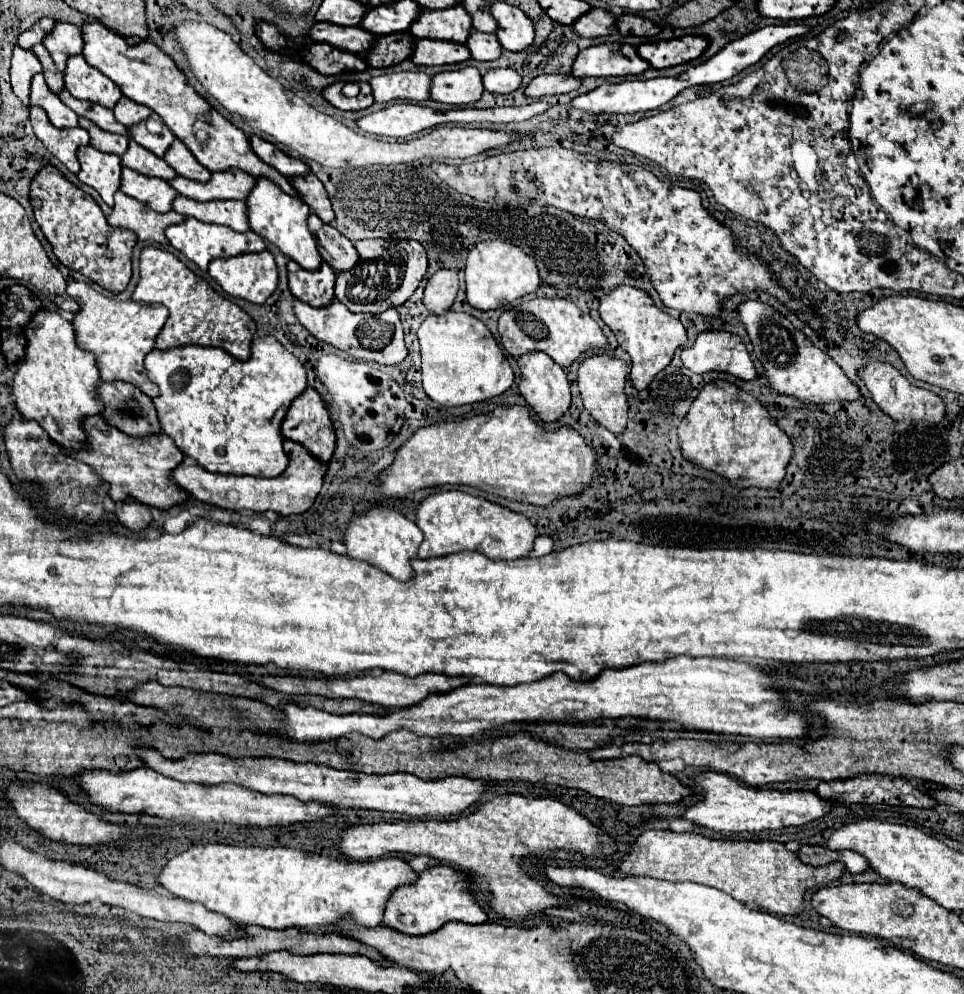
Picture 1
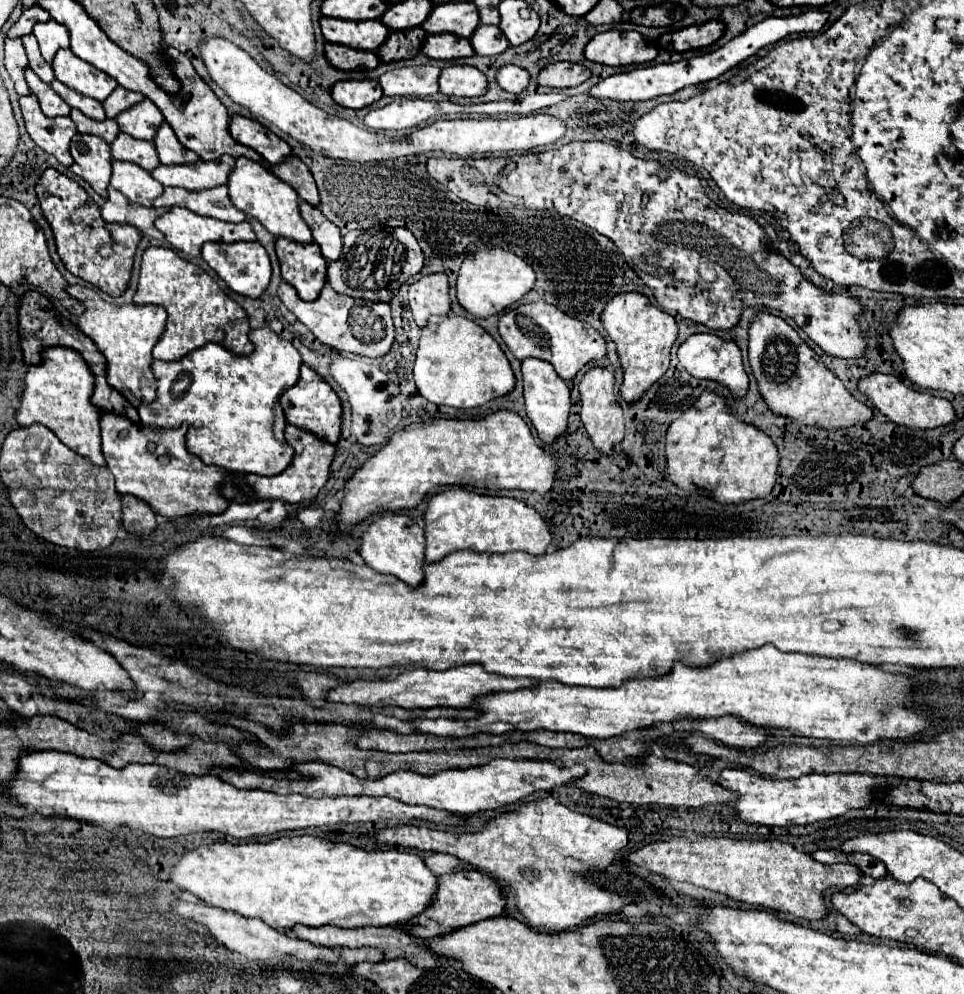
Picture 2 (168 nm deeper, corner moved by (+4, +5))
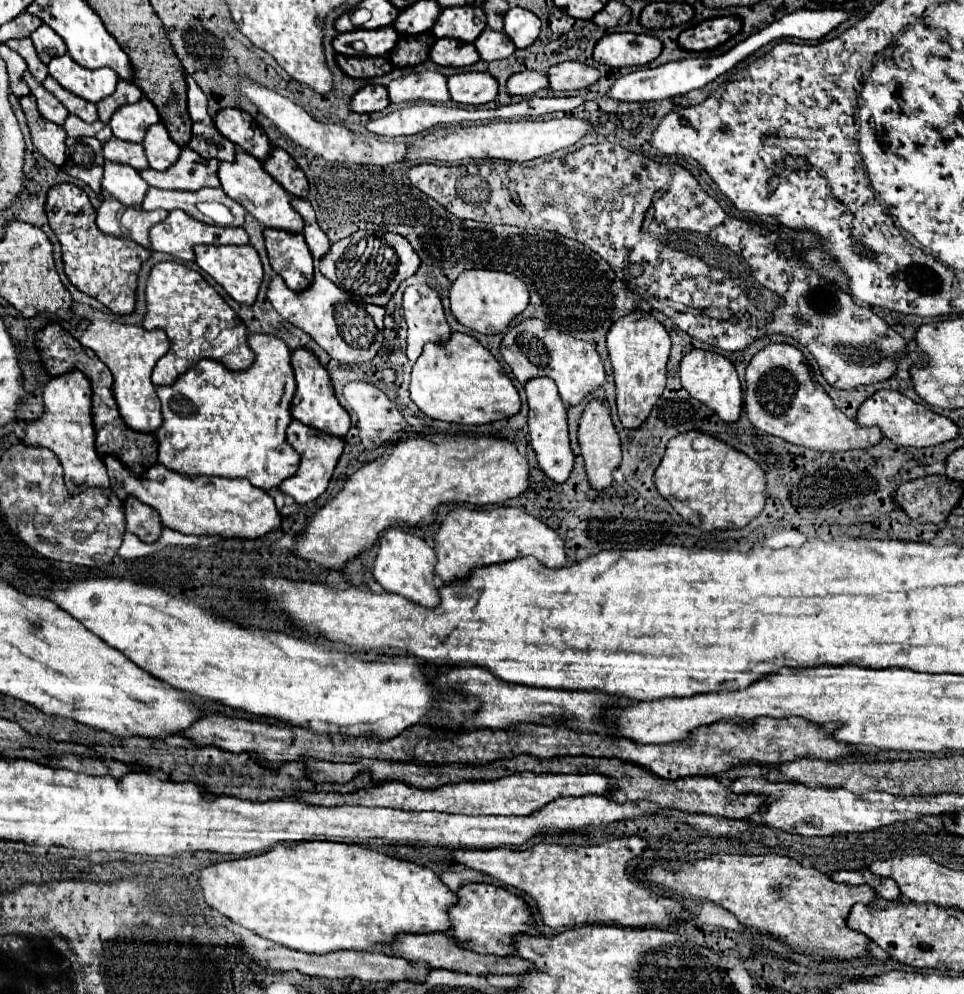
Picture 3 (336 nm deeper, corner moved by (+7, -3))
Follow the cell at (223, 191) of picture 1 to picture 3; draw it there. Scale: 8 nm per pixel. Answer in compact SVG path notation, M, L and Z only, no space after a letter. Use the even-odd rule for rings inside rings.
M184 148L178 162L172 164L164 172L156 172L152 168L142 170L140 176L154 188L168 190L186 190L196 192L200 188L218 188L218 160L204 160L190 148Z

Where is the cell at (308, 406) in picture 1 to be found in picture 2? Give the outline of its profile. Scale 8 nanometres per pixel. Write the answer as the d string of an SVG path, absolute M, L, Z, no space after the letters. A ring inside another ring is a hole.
M307 364L301 366L299 382L281 396L281 406L283 406L283 412L285 412L289 424L305 428L305 430L313 432L315 436L337 444L337 440L341 436L341 416L343 416L341 400L333 392L333 388L315 370L311 370Z

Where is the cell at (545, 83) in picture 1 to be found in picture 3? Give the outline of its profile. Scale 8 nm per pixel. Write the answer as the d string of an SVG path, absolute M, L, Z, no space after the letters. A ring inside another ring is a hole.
M562 62L548 70L548 82L550 90L554 92L572 92L582 90L594 84L600 78L600 72L596 68L590 68L586 64L578 62Z

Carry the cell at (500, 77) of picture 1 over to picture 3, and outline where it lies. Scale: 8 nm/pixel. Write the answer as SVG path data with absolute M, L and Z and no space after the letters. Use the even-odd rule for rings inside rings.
M534 70L518 72L518 74L508 78L506 92L510 96L532 96L534 92L538 92L538 90L548 86L548 78L546 76L548 76L546 72L534 72Z

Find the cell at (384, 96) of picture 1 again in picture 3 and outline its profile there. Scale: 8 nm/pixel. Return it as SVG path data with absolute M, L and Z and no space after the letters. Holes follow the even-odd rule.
M414 72L404 78L392 80L388 86L390 102L412 102L412 100L428 100L428 102L446 102L450 100L446 76L440 72Z

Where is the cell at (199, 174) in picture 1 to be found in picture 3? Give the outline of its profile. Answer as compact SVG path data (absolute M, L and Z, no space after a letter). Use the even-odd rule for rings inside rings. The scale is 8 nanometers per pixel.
M162 122L148 128L142 146L146 150L150 168L154 168L154 170L170 168L172 162L176 162L180 158L180 152L182 152L182 146L178 146L170 138L170 134Z

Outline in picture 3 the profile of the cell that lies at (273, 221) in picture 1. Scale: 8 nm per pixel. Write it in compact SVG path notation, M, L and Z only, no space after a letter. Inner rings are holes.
M238 150L238 156L236 156L234 162L220 162L218 178L222 182L222 190L232 200L236 200L238 204L242 204L246 208L246 212L252 214L266 228L284 230L284 232L290 232L290 234L302 234L304 220L292 208L290 194L262 168L262 162L256 160L256 158L252 158L248 152Z

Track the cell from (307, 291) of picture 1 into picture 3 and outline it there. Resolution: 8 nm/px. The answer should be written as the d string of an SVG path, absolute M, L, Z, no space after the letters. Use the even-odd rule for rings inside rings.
M266 230L264 238L274 272L282 276L294 292L304 292L314 278L314 258L304 236L284 230Z

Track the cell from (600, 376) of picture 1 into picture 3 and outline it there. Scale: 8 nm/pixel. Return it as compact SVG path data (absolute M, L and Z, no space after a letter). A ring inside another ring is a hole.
M594 398L584 408L582 418L580 418L580 428L578 428L578 442L580 442L580 448L582 448L584 462L586 462L586 472L588 472L590 484L596 490L608 488L612 484L612 470L620 464L622 454L620 454L620 438L618 438L614 424L612 424L610 410L602 400Z

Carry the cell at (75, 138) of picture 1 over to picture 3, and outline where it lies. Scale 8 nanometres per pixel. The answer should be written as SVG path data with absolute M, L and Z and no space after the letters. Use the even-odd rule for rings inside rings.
M24 96L20 98L20 106L24 110L28 128L30 128L30 136L34 142L34 148L46 156L52 164L62 166L66 156L64 156L64 140L66 140L66 130L58 124L52 124L48 120L44 120L36 108L36 100L34 96Z

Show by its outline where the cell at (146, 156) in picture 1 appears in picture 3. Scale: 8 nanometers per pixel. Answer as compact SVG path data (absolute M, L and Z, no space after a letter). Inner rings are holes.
M114 136L104 144L104 158L110 160L110 162L128 164L128 166L132 166L132 168L138 170L138 172L150 168L142 144L124 142L124 140L118 140L118 138L114 138Z

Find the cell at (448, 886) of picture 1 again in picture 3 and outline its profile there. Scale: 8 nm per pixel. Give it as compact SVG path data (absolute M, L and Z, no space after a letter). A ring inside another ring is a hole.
M466 884L456 892L458 902L448 910L450 916L450 934L456 944L464 950L472 950L478 954L496 954L506 956L512 954L512 936L520 932L534 932L530 920L530 912L524 900L504 888L494 884Z

